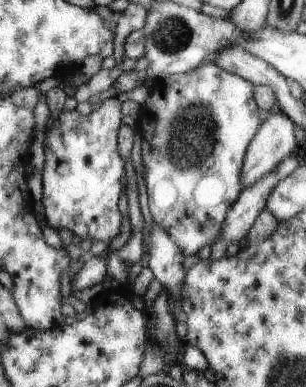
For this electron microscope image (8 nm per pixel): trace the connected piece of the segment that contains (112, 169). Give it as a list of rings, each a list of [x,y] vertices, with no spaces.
[[[116,97],[104,100],[94,112],[87,116],[81,116],[76,110],[61,111],[54,122],[58,124],[54,128],[56,138],[48,138],[50,142],[43,146],[44,167],[42,168],[42,208],[43,219],[46,225],[56,231],[66,229],[80,241],[90,239],[91,242],[109,241],[118,235],[120,230],[120,212],[116,208],[116,202],[122,194],[122,174],[124,174],[124,162],[118,154],[117,131],[120,127],[120,110],[116,104]]]

